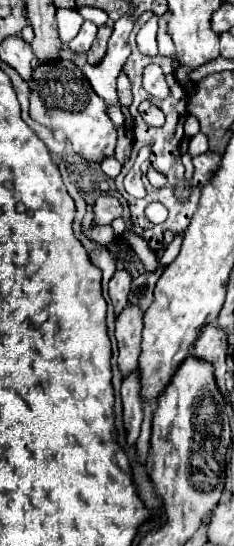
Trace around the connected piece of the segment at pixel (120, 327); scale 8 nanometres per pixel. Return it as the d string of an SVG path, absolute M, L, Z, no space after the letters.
M126 304L122 314L116 318L116 340L118 340L118 366L122 378L136 370L140 356L140 332L144 328L144 310L138 304Z

